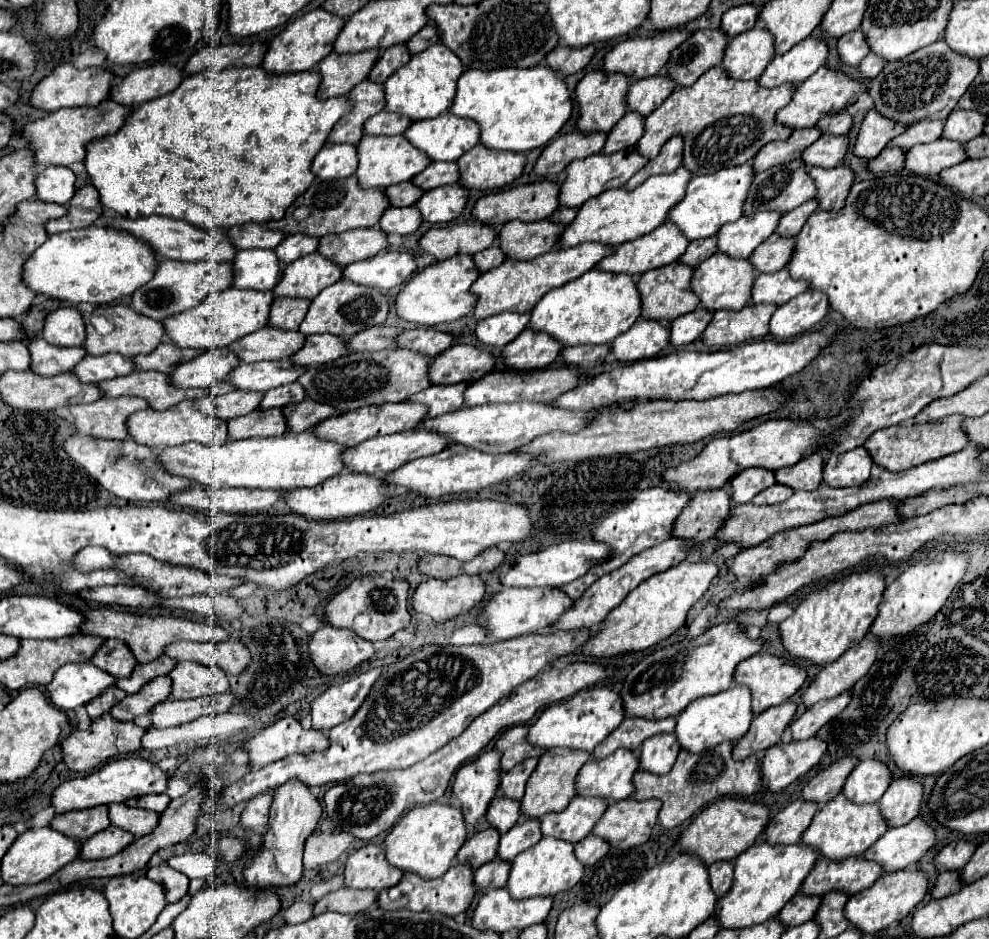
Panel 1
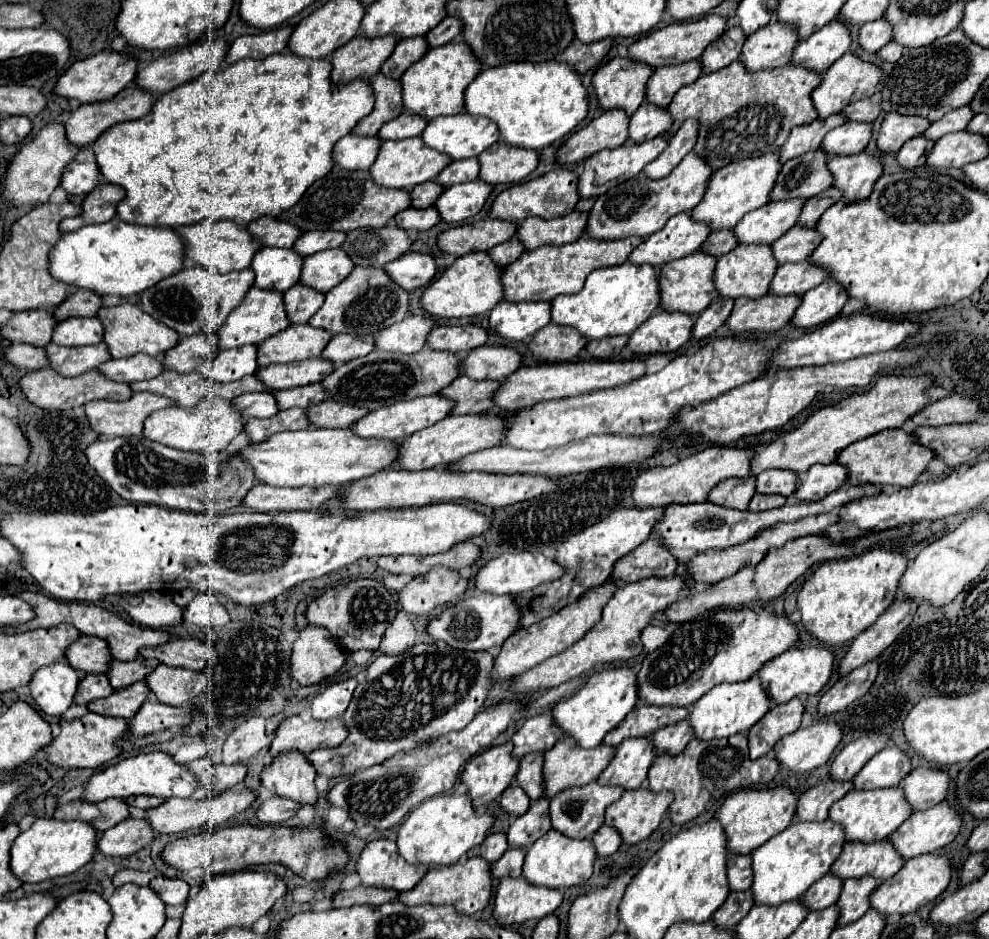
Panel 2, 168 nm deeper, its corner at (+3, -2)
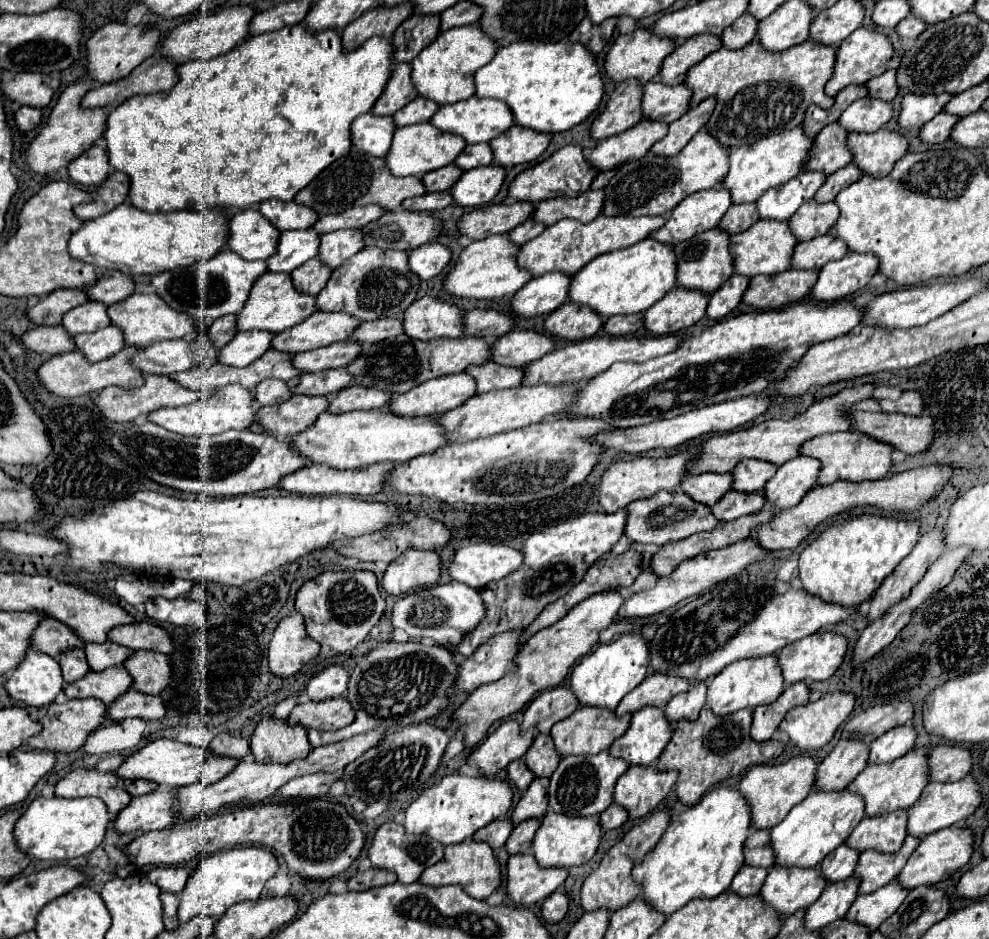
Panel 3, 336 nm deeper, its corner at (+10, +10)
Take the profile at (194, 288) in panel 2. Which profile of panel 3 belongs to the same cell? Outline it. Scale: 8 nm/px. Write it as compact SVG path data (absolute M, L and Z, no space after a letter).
M222 250L210 260L200 260L188 268L178 268L170 272L162 272L152 278L152 284L156 286L156 294L164 298L164 302L178 310L190 314L198 322L212 322L224 314L236 314L240 308L244 308L248 300L248 292L252 290L252 284L268 272L266 260L244 260L232 250Z

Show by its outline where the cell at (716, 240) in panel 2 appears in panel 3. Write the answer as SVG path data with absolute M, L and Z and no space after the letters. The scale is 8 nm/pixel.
M734 204L728 214L722 218L720 226L726 228L730 234L738 234L744 232L746 228L750 228L752 224L756 224L760 220L760 216L756 216L756 204Z

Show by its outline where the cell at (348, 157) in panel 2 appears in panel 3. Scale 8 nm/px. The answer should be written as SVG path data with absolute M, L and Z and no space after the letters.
M372 112L362 114L352 124L352 142L356 148L384 158L392 144L396 124L392 116L376 116Z

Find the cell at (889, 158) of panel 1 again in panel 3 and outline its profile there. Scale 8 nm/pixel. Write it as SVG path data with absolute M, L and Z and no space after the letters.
M940 112L936 118L932 118L930 122L924 124L924 128L920 130L920 138L928 144L940 144L940 142L948 140L948 136L958 120L960 120L960 116Z

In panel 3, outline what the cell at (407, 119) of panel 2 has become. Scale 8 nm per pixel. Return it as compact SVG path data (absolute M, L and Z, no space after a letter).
M418 96L416 100L412 100L410 104L406 104L406 108L398 110L394 114L394 120L398 126L408 126L408 124L418 124L418 122L428 122L436 110L440 108L440 104L426 100L424 96Z

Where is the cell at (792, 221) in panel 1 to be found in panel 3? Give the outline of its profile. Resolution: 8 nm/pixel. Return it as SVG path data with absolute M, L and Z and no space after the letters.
M850 162L848 166L840 168L840 170L836 170L834 174L828 176L826 184L818 190L818 194L814 196L814 200L818 200L818 202L832 202L834 196L836 196L840 190L848 188L848 184L852 184L852 182L856 182L856 180L860 180L860 178L862 178L860 168L856 168L856 162Z

